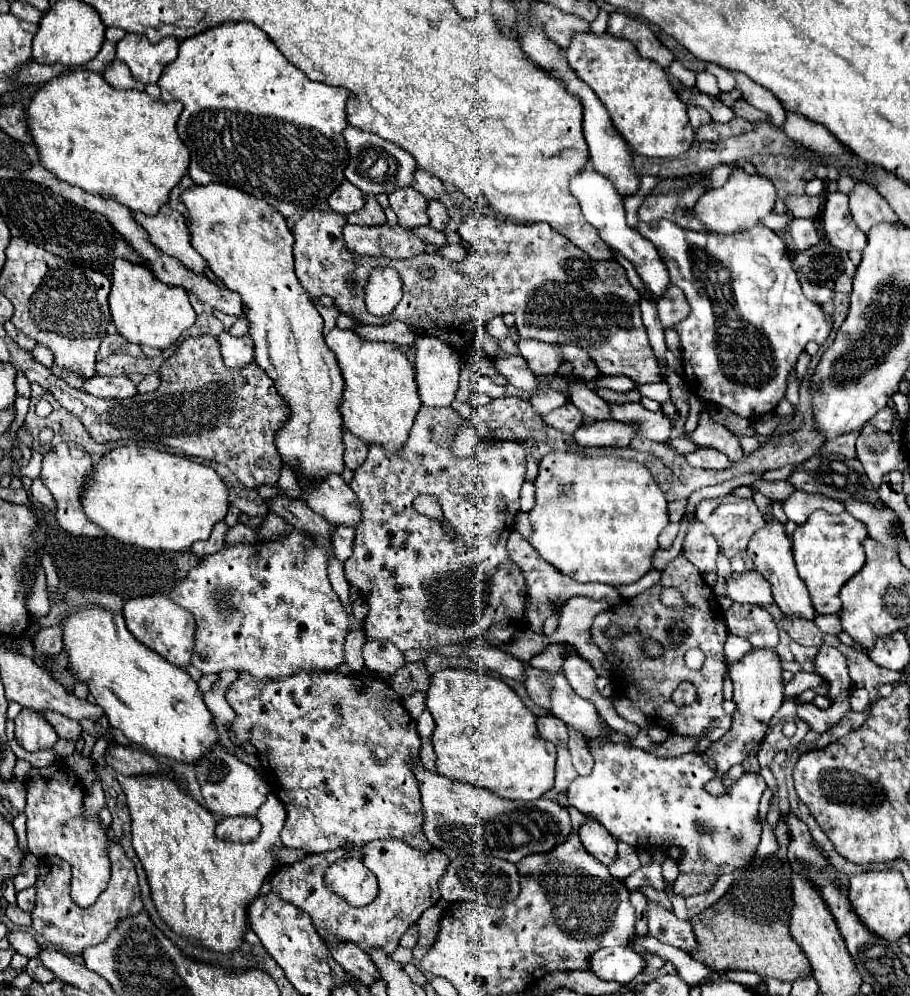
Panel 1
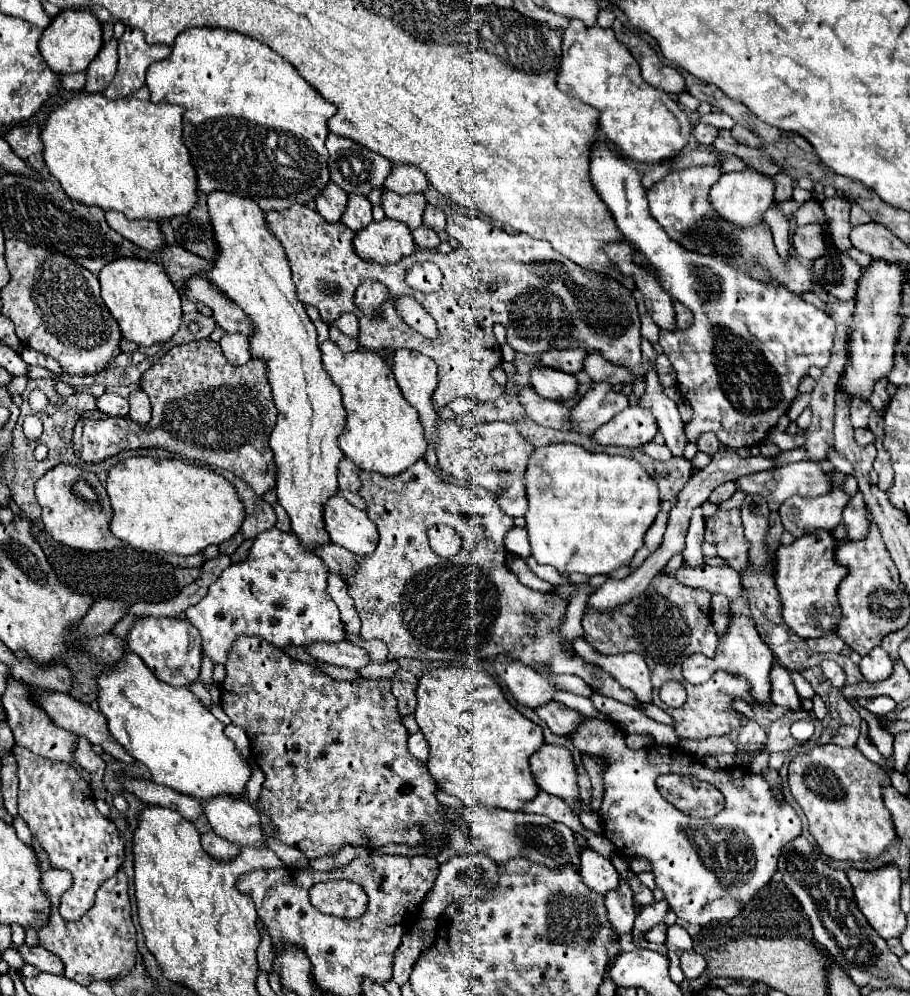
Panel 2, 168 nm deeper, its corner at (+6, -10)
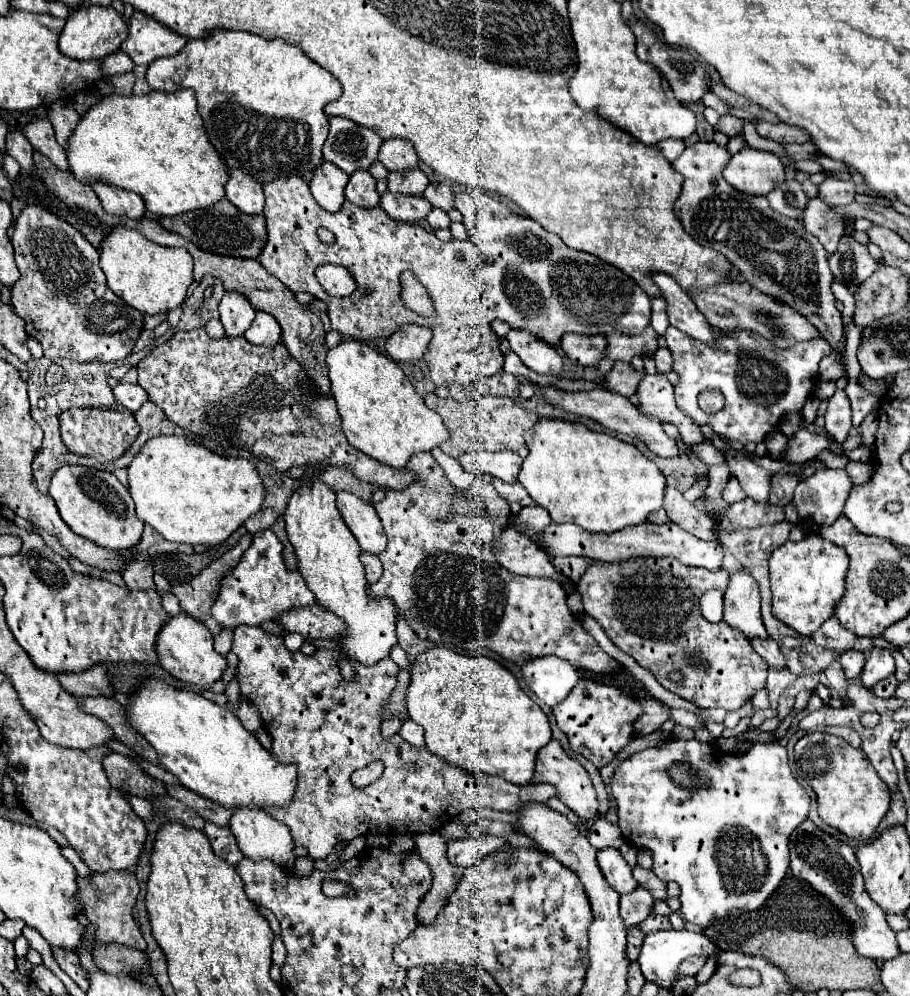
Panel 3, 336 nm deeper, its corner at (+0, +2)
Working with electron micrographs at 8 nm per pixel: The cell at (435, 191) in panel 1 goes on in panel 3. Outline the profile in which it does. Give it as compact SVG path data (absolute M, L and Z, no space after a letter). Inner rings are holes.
M386 139L378 151L378 161L388 171L404 171L410 167L418 167L416 149L406 139Z

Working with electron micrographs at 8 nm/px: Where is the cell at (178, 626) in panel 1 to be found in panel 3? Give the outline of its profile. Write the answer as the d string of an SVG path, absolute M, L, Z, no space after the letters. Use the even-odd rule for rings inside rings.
M182 613L176 617L170 617L166 621L166 625L162 627L162 631L158 633L158 641L156 641L156 651L158 651L158 659L160 665L176 679L190 683L190 685L198 685L198 687L210 687L212 683L220 681L228 661L224 655L214 651L212 645L212 633L196 619L192 619L190 615Z

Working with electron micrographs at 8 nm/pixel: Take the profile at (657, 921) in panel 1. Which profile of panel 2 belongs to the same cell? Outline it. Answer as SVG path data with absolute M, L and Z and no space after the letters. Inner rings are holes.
M682 951L680 953L680 967L682 967L686 979L694 979L694 977L702 975L702 969L706 967L706 961L696 951Z

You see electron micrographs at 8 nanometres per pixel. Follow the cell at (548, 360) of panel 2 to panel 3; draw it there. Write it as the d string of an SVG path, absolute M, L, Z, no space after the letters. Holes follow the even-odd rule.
M568 333L562 337L560 347L570 357L572 363L584 367L596 367L598 361L604 357L606 351L606 337L604 335L574 335Z

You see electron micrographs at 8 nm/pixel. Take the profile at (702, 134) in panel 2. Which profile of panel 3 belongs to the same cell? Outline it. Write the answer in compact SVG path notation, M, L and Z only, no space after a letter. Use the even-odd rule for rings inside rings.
M724 115L724 117L720 117L720 121L718 121L718 125L714 129L726 133L732 139L736 135L742 135L742 121L732 117L732 115Z

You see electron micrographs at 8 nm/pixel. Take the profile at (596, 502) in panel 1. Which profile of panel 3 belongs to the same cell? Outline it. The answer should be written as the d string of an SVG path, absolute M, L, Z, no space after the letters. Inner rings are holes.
M540 417L534 427L524 433L524 439L530 453L522 463L518 481L528 489L534 501L550 513L554 523L574 523L586 531L612 533L628 525L646 523L646 517L662 507L662 495L666 487L664 475L648 457L644 457L634 445L626 441L602 431L592 431L582 423L568 423L564 419L548 417Z

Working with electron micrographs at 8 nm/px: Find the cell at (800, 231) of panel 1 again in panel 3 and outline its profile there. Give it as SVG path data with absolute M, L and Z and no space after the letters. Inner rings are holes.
M820 199L808 201L804 209L804 227L824 245L824 249L830 255L834 253L834 249L838 247L838 241L846 233L844 217L838 215L832 207L822 203Z

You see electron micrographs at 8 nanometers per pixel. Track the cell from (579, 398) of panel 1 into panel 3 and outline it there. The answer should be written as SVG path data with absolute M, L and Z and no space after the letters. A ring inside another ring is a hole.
M510 329L506 333L510 349L520 357L520 361L532 371L544 375L558 375L562 371L562 357L546 341L534 337L526 329Z

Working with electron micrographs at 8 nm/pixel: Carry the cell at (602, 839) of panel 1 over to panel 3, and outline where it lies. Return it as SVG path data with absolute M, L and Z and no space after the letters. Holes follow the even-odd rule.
M600 849L598 865L600 865L604 877L608 879L610 887L616 889L620 895L632 893L638 887L638 883L632 877L632 867L628 867L628 863L624 861L624 857L620 855L618 849Z

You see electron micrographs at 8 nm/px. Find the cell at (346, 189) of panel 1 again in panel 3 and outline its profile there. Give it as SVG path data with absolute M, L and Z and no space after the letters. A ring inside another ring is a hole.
M324 161L310 181L310 193L314 195L316 203L326 211L338 211L344 203L344 189L348 183L348 175L342 173L336 165Z

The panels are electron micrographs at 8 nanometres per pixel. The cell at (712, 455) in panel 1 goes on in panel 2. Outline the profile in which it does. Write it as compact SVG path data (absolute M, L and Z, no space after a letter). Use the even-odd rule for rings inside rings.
M734 481L722 483L716 491L712 491L712 499L710 499L710 501L714 501L714 503L722 503L722 501L730 499L730 497L734 495L734 491L736 491L736 483L734 483Z

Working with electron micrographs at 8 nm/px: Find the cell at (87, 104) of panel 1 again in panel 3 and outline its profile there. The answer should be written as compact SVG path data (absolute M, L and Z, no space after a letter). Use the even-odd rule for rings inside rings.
M178 89L174 93L150 91L148 95L130 97L104 97L80 119L70 137L66 155L70 169L78 177L78 181L104 181L122 189L130 189L144 199L148 211L168 217L218 203L226 195L224 185L230 175L230 169L226 169L226 163L222 161L222 157L218 157L218 151L206 135L204 121L196 111L196 97L192 89Z

